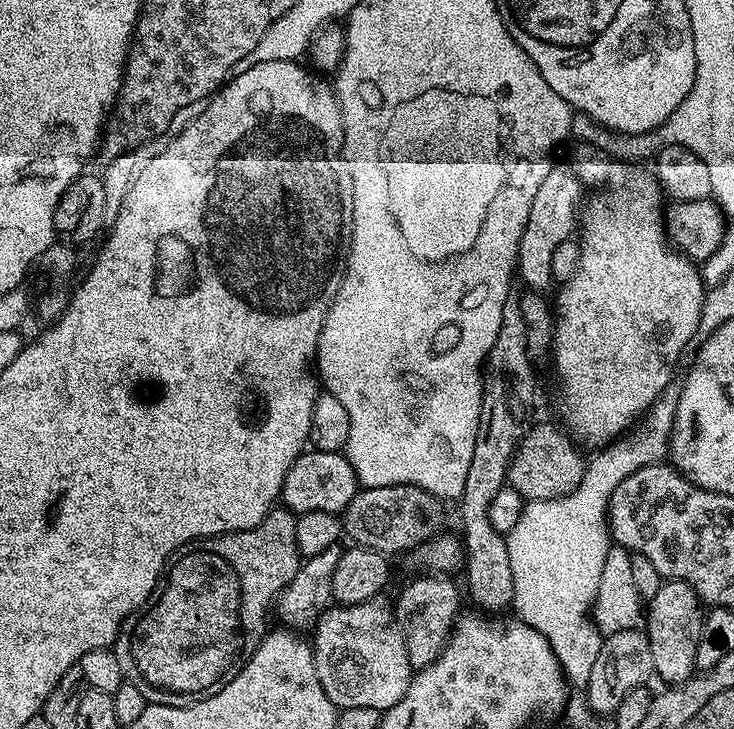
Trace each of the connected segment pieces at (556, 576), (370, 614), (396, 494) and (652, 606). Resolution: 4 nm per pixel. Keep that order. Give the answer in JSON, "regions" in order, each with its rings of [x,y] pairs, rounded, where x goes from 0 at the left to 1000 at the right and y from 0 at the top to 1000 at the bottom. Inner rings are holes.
{"regions":[[[[920,525],[910,527],[907,535],[902,538],[898,546],[894,547],[894,553],[888,554],[883,564],[883,587],[876,595],[864,599],[861,604],[857,601],[847,601],[835,605],[830,610],[824,610],[820,616],[816,616],[812,621],[808,621],[805,628],[797,635],[796,647],[793,653],[793,661],[783,668],[783,672],[774,679],[767,679],[760,684],[736,684],[718,687],[711,702],[711,708],[706,713],[706,717],[698,728],[688,734],[691,743],[691,754],[693,756],[695,782],[699,783],[700,794],[700,820],[698,822],[699,835],[703,834],[704,846],[719,856],[725,863],[733,864],[741,874],[749,881],[752,890],[755,890],[757,900],[764,908],[764,916],[770,923],[770,929],[774,936],[785,945],[785,942],[794,945],[802,933],[804,922],[809,916],[809,909],[813,907],[815,897],[819,896],[819,886],[822,883],[822,872],[817,871],[817,866],[813,864],[812,856],[807,850],[805,834],[808,826],[812,823],[813,809],[816,802],[816,794],[820,793],[822,772],[826,771],[826,760],[830,759],[834,750],[832,731],[828,728],[828,694],[831,683],[835,680],[837,672],[842,669],[864,650],[866,645],[872,645],[875,639],[898,635],[903,632],[913,620],[914,602],[917,595],[917,579],[921,578],[921,571],[926,561],[928,551],[928,531],[924,531]]],[[[527,816],[499,820],[486,829],[448,833],[431,852],[428,904],[433,936],[459,973],[508,971],[522,978],[553,952],[564,919],[553,897],[553,881]]],[[[569,667],[492,668],[485,682],[471,693],[466,704],[466,730],[481,748],[511,757],[535,760],[556,757],[583,745],[601,728],[605,719],[606,693]]],[[[906,796],[896,815],[881,824],[880,866],[886,897],[891,897],[894,927],[905,931],[906,940],[933,938],[950,920],[948,893],[960,844],[954,818],[932,796]]]]}

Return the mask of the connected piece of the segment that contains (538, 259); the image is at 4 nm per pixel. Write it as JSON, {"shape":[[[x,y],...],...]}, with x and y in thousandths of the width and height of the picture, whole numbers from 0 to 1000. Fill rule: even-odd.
{"shape":[[[753,224],[751,233],[738,244],[738,255],[733,255],[733,266],[728,266],[728,278],[722,281],[722,299],[717,299],[717,310],[708,328],[706,353],[706,379],[715,384],[725,398],[745,398],[752,390],[752,355],[757,351],[763,335],[781,328],[787,313],[787,298],[793,291],[793,254],[790,246],[779,237],[772,224]]]}

